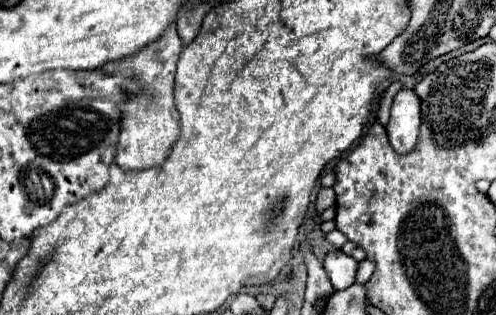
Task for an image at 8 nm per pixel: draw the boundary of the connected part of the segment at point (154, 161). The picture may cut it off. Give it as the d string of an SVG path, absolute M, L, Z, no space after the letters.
M173 22L155 42L147 44L143 50L131 54L129 58L107 62L99 68L103 74L115 78L115 82L121 86L135 82L121 112L119 144L115 156L115 162L123 170L143 170L161 166L161 162L167 160L175 138L179 136L179 114L173 104L173 74L181 50L183 44L177 36L177 26Z

